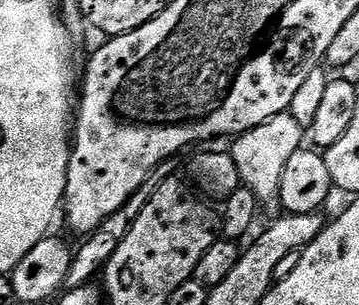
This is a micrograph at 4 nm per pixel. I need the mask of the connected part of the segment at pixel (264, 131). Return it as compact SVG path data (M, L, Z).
M291 113L273 116L265 124L257 128L247 130L238 135L235 142L229 147L229 153L233 164L237 164L239 181L246 189L251 190L259 197L260 203L278 199L281 188L281 176L285 173L285 164L304 145L305 128L297 122Z

